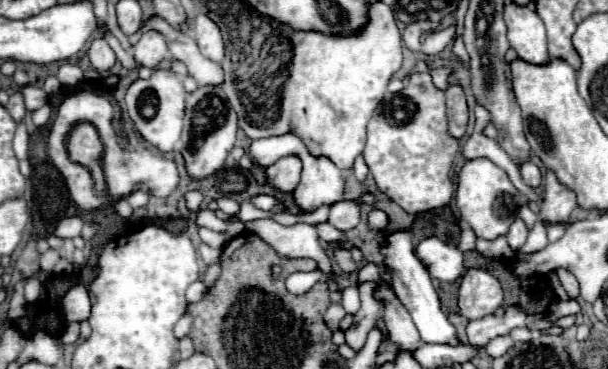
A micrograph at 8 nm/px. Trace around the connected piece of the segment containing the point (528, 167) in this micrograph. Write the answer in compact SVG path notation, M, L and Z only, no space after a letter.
M527 161L527 163L523 163L523 165L521 165L521 175L523 175L523 181L525 181L531 189L541 187L541 183L543 183L541 169L535 165L535 161Z

